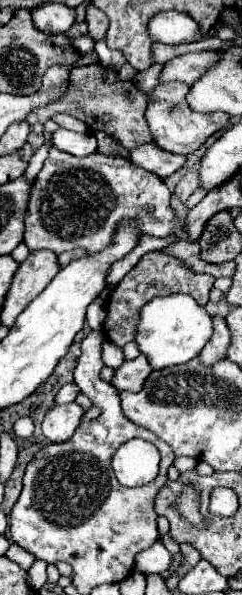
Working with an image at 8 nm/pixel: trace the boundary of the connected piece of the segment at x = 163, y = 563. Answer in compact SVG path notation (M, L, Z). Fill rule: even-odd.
M158 540L150 548L146 548L146 550L136 554L134 572L140 572L140 574L162 574L162 572L168 572L168 568L172 566L172 560L174 560L174 556Z

